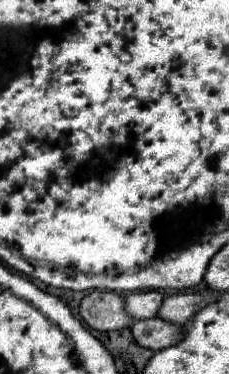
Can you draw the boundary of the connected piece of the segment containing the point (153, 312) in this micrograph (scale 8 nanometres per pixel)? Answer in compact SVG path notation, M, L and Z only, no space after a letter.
M151 290L151 292L135 292L125 298L125 312L133 320L147 320L155 318L159 312L159 304L163 302L163 294Z

